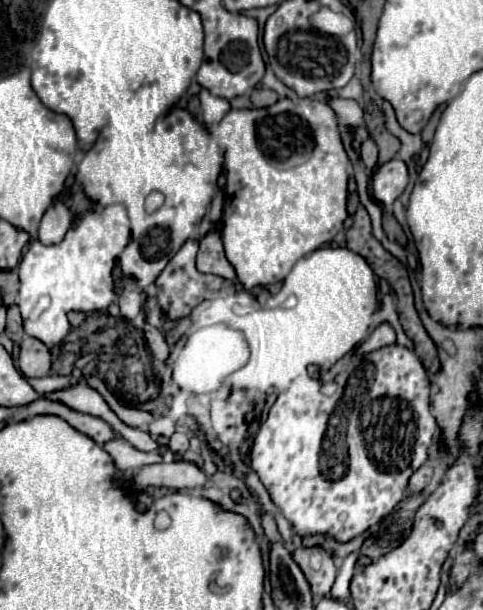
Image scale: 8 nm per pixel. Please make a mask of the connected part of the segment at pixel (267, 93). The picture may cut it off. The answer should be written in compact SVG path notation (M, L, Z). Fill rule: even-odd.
M256 88L250 92L250 102L256 106L256 108L266 108L270 104L274 104L278 100L278 94L270 88Z

